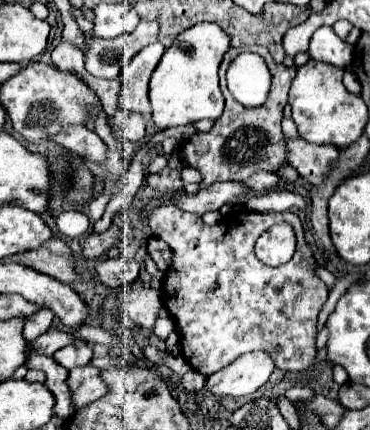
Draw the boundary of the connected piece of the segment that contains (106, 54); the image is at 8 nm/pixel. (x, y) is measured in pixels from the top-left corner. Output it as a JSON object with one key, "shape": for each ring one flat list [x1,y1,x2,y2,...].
{"shape":[[140,22,132,34,122,34,118,38,92,38,86,36,86,70,96,78,114,80,116,74,116,58,122,62,130,62,144,46,158,40,158,24,156,22]]}

